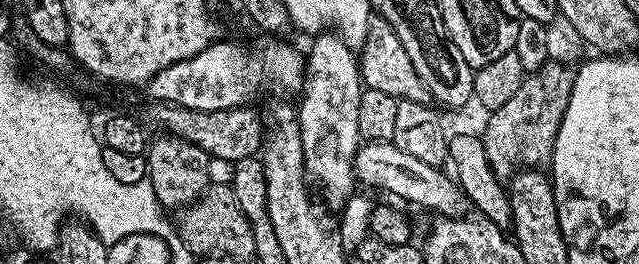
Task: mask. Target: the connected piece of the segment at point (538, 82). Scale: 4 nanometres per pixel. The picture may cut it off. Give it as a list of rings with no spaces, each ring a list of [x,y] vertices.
[[[549,60],[535,73],[531,73],[520,83],[520,91],[504,103],[504,107],[493,110],[486,121],[486,130],[480,136],[484,143],[484,151],[488,151],[488,163],[499,179],[509,179],[519,169],[542,169],[549,166],[550,156],[554,153],[556,135],[560,131],[560,123],[564,119],[564,111],[568,111],[568,99],[572,99],[575,70],[569,64]]]

